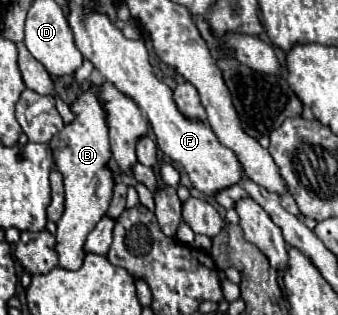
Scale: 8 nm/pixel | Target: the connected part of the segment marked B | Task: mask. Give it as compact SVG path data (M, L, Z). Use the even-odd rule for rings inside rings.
M90 84L88 90L80 92L78 98L70 104L74 112L74 120L66 124L64 132L56 134L50 140L54 166L60 170L64 178L64 214L56 222L56 252L60 258L60 266L66 270L78 270L84 260L84 242L86 236L94 230L96 222L106 216L106 210L114 192L114 172L108 168L112 158L110 142L108 142L108 116L104 114L104 104L98 98L100 84Z

